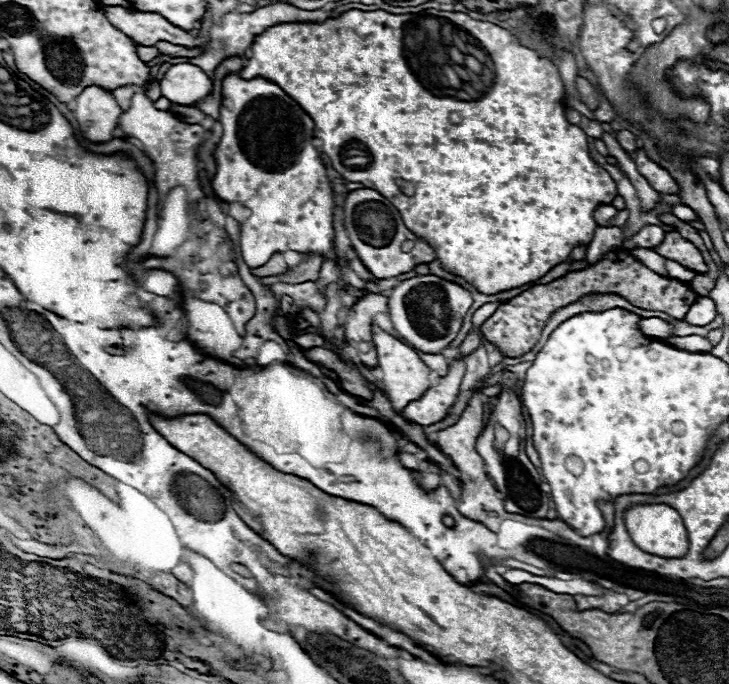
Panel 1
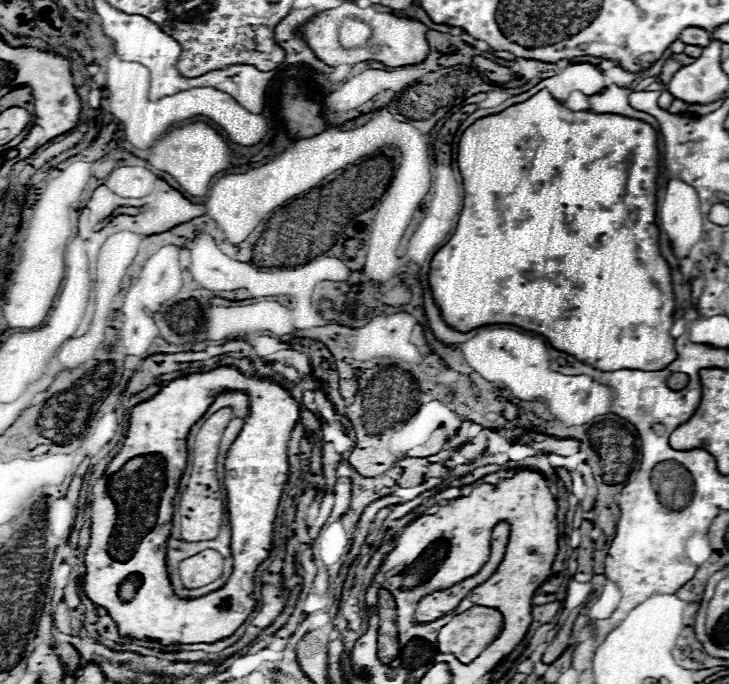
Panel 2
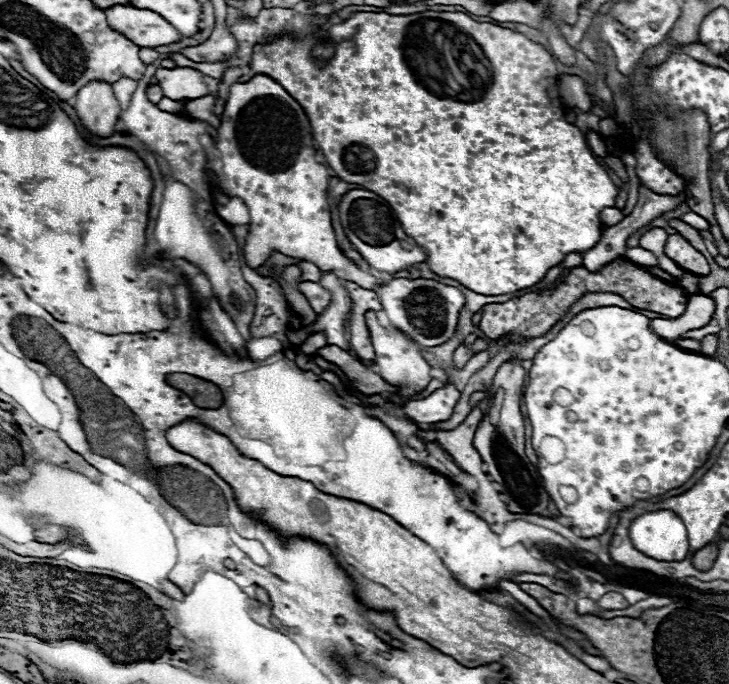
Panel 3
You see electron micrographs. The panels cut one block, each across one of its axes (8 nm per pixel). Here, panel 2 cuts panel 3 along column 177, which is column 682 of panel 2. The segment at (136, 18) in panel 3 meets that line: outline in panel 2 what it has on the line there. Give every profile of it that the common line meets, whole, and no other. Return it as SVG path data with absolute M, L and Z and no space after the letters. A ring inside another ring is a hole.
M684 28L682 32L680 32L680 36L678 36L684 44L694 44L694 46L708 46L708 42L710 42L710 38L712 38L712 34L710 32L706 32L706 30L702 30L702 28Z

